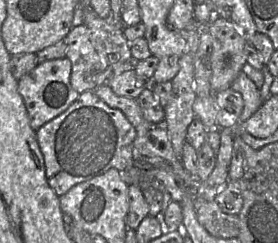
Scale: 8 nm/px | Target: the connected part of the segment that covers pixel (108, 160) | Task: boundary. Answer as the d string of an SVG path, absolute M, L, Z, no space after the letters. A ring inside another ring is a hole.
M93 91L80 93L63 113L36 131L49 186L60 197L73 186L111 168L125 172L134 160L136 135L135 127L122 111L107 105Z

